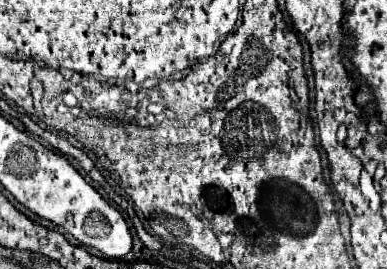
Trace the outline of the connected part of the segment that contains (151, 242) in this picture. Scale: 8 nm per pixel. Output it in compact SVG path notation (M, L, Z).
M136 222L136 232L138 232L138 238L144 242L144 246L148 246L152 252L160 252L162 250L162 244L152 234L148 234L140 222Z

